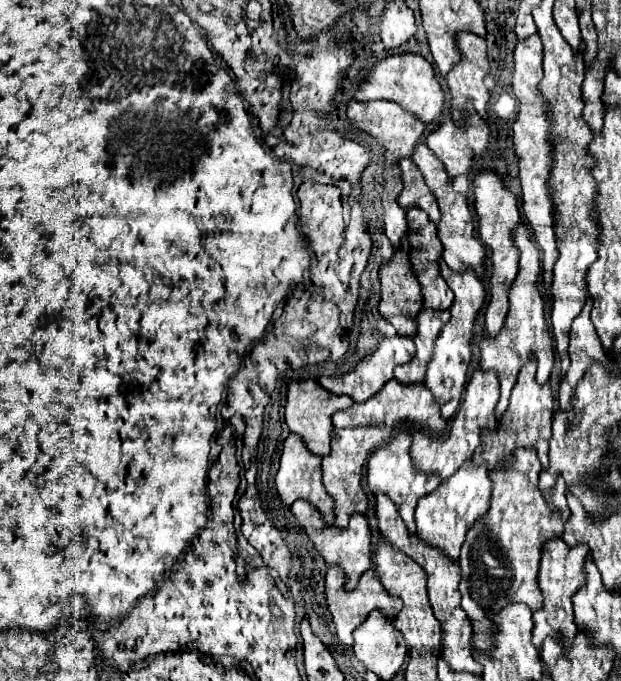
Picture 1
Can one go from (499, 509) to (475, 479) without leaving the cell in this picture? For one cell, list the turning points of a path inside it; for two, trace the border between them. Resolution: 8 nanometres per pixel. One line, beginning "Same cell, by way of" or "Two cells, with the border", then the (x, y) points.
Two cells, with the border (457, 562), (469, 530), (488, 512), (492, 492), (489, 470)

